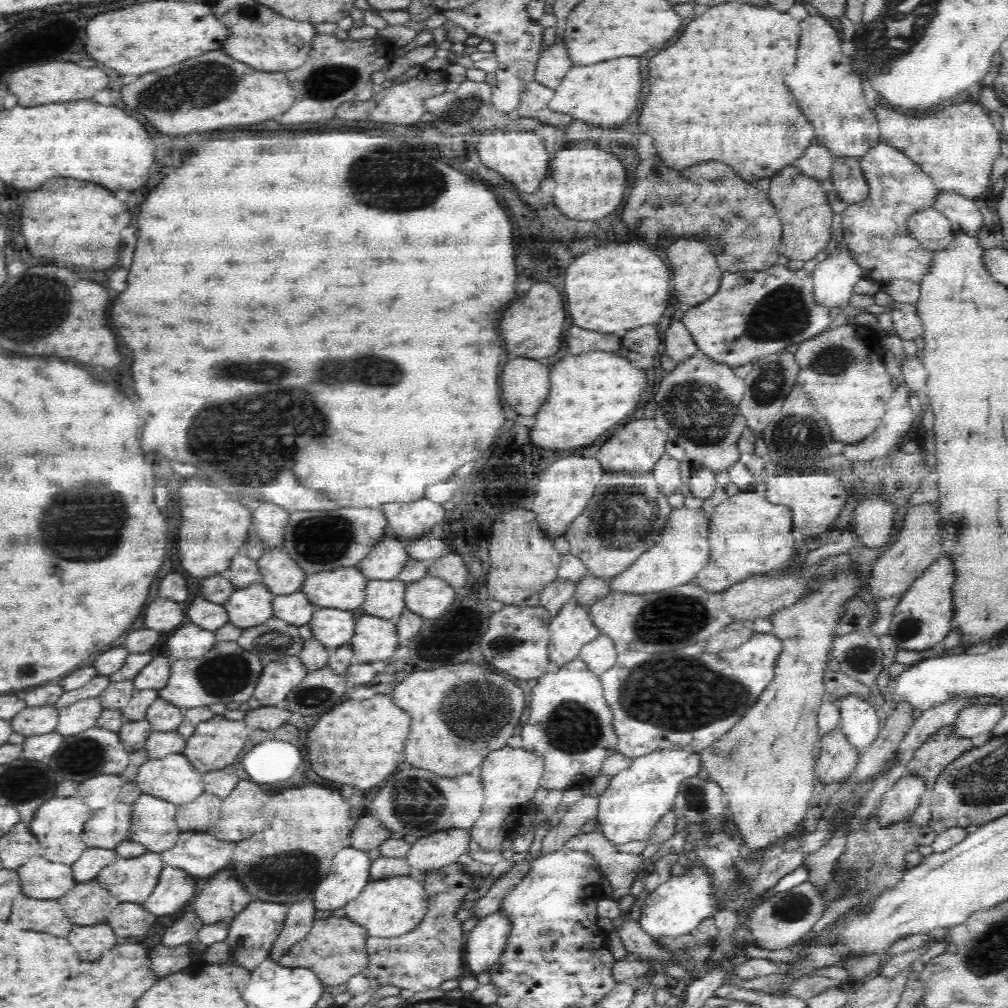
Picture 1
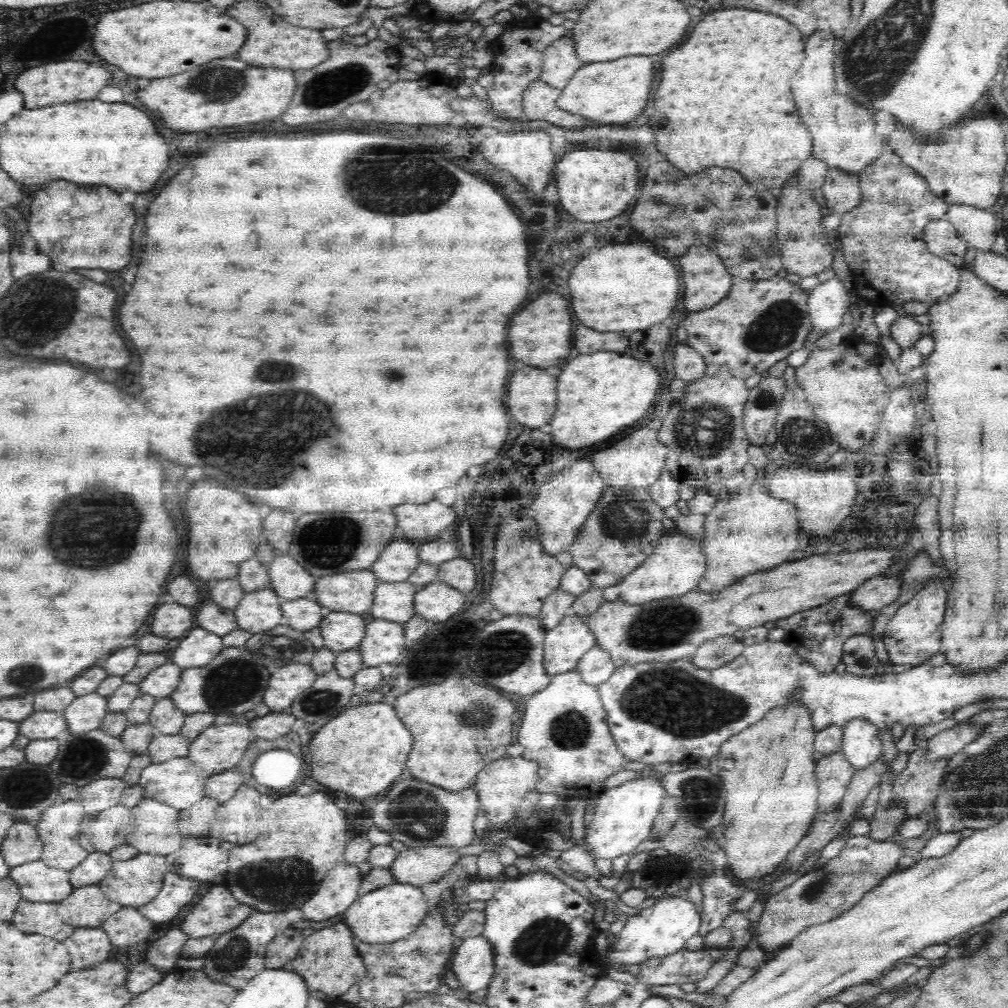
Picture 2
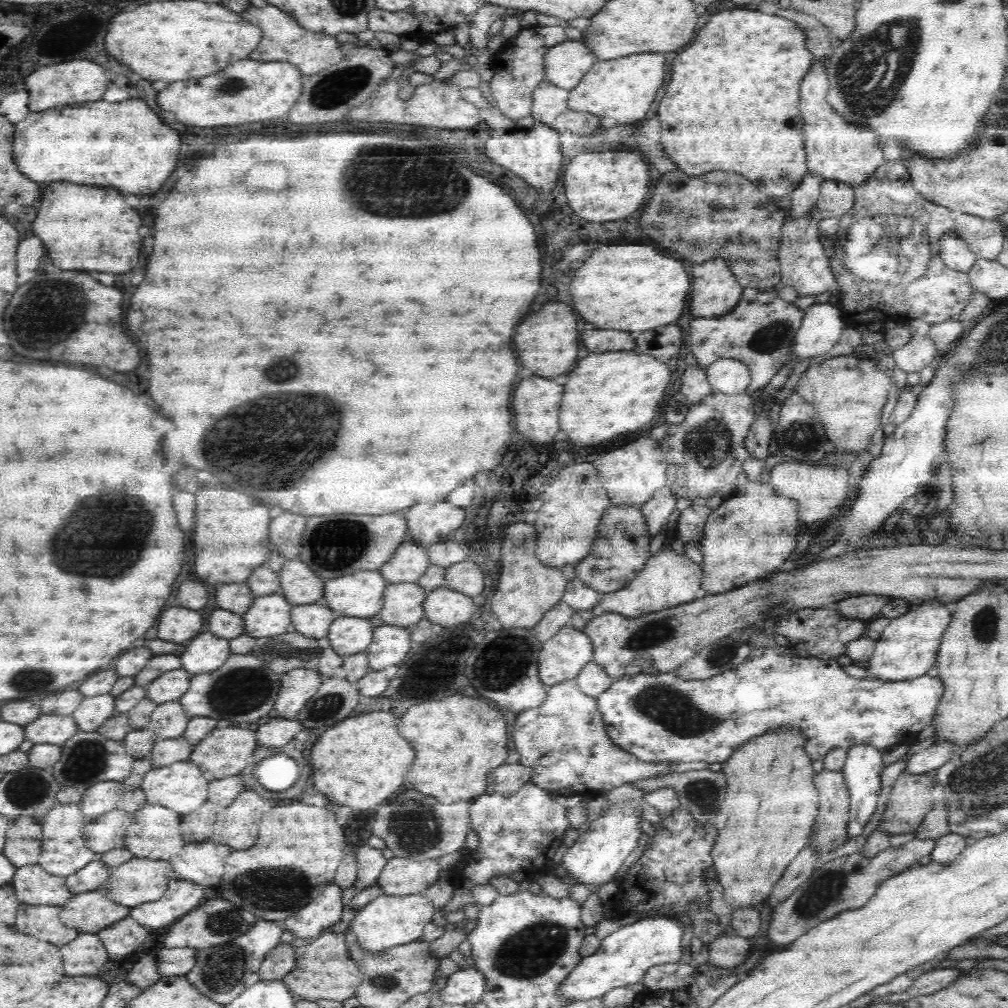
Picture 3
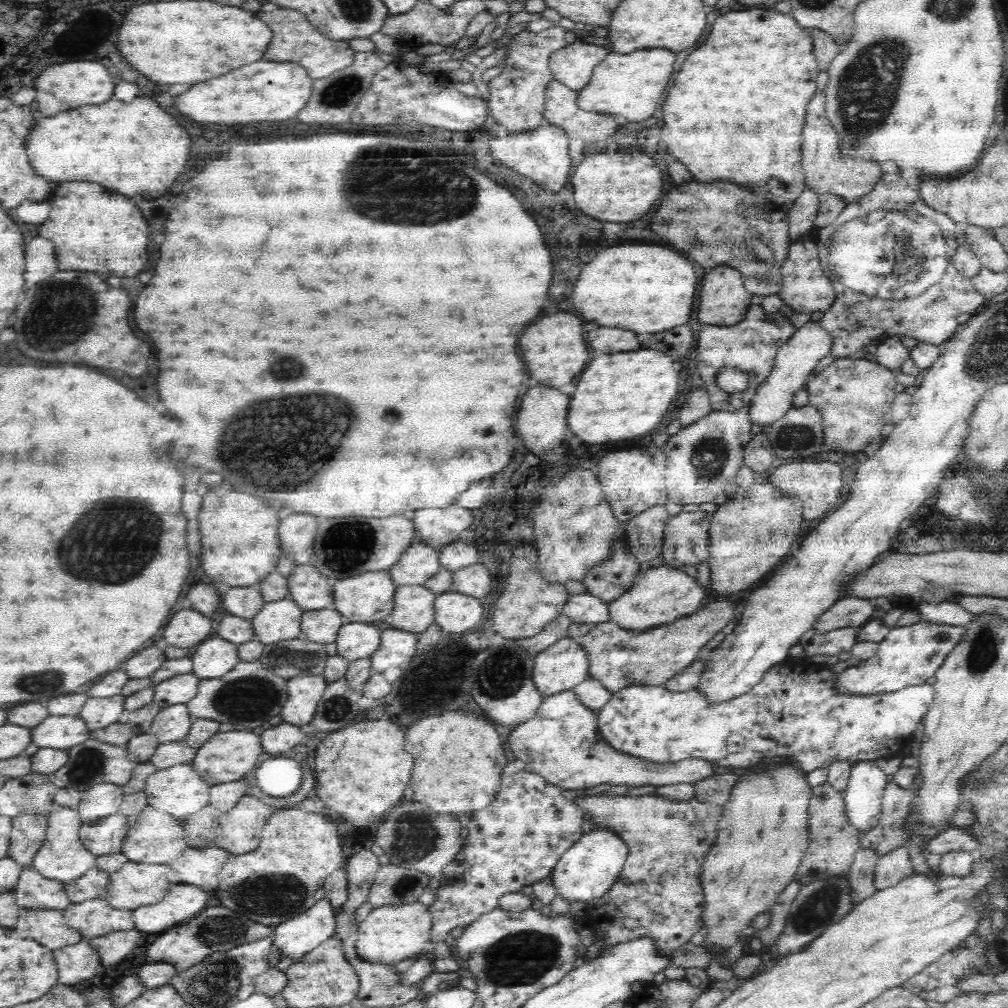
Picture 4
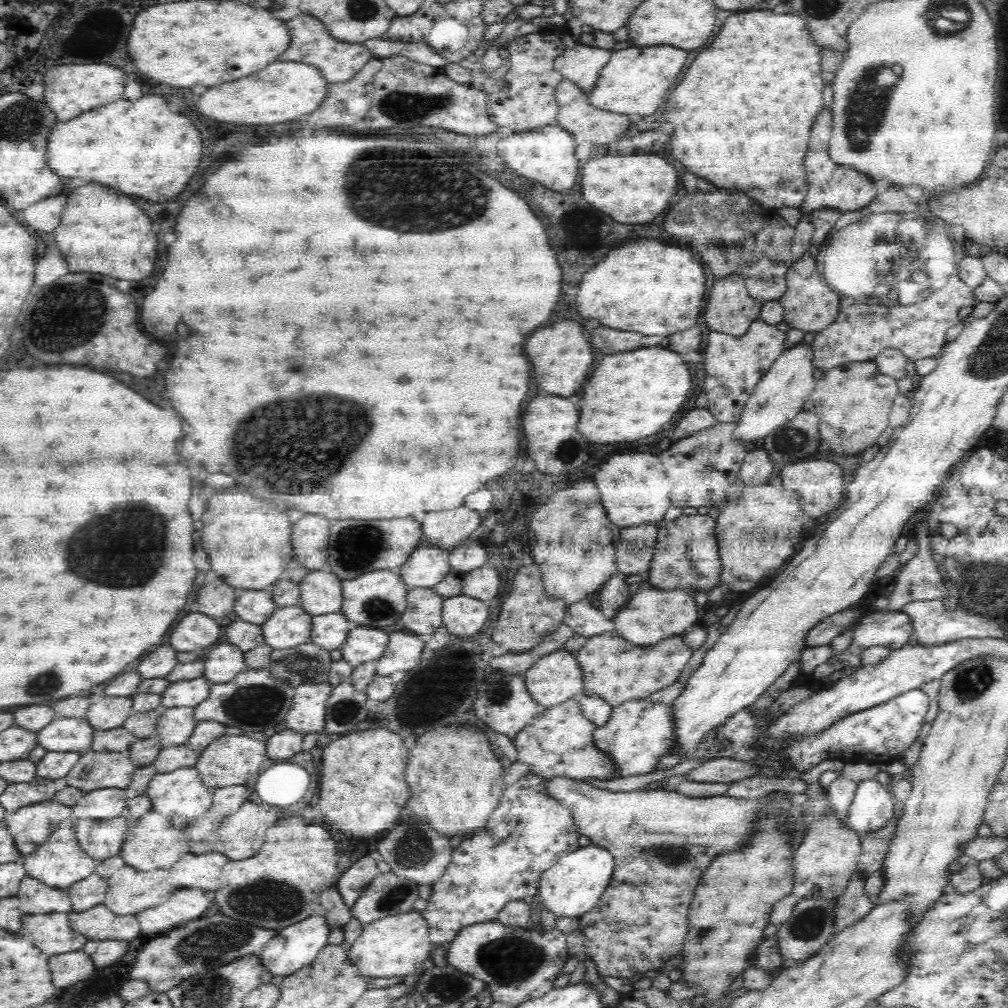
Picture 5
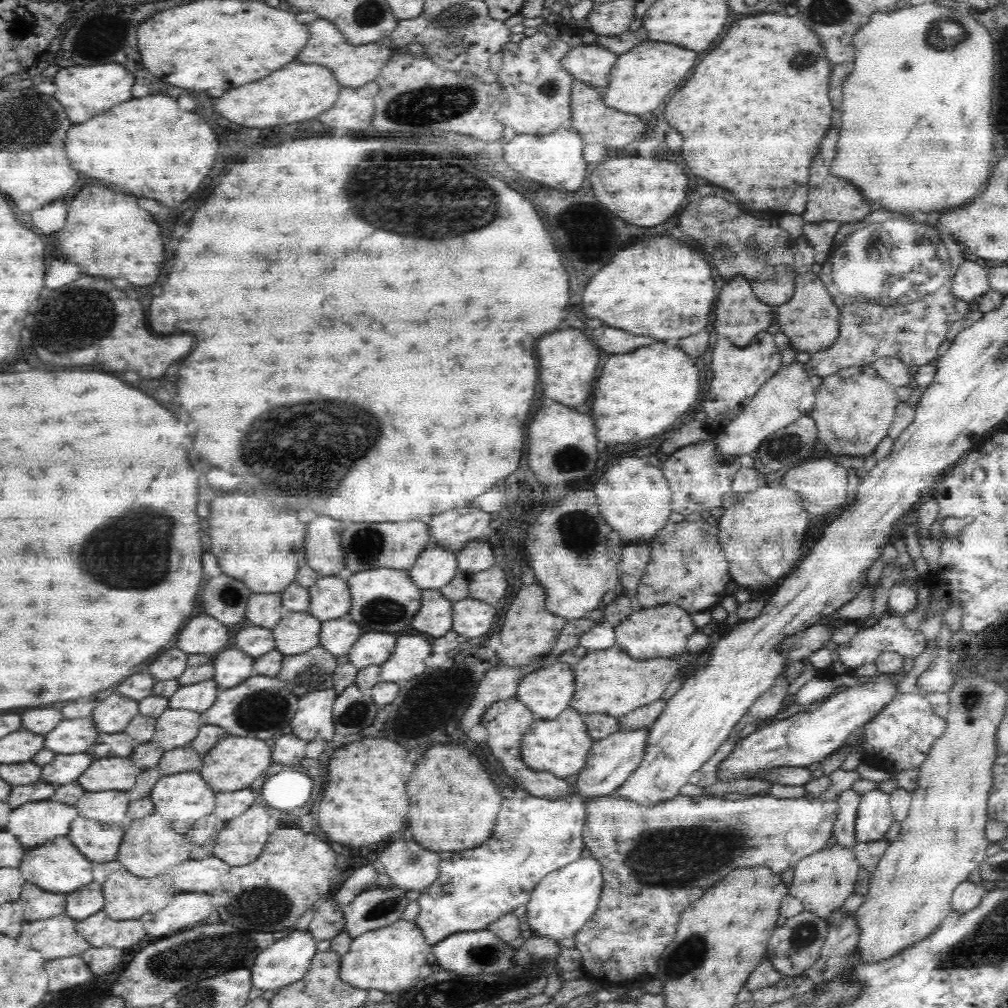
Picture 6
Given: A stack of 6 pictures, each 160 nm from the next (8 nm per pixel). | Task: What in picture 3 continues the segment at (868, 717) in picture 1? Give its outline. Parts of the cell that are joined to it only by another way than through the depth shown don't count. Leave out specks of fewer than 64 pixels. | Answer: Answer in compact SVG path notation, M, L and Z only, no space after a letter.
M852 742L848 746L846 760L842 768L850 793L850 810L845 831L845 844L854 840L854 838L858 838L858 836L862 836L864 826L868 824L870 816L876 810L876 803L882 786L880 776L882 776L882 771L885 768L882 761L882 751L882 749L872 746L871 742Z

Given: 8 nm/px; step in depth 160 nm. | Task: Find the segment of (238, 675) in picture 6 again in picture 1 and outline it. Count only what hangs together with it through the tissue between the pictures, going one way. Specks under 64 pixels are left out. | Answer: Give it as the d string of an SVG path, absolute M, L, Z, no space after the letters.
M186 623L172 630L172 636L166 641L166 647L170 652L170 660L174 661L178 658L202 656L215 642L212 631L194 623Z

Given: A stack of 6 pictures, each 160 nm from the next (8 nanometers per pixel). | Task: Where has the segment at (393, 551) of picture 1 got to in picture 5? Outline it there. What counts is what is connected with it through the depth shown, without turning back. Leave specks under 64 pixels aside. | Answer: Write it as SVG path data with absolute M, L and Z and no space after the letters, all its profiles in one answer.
M422 543L408 556L406 562L399 566L400 578L408 589L416 587L432 587L444 580L448 574L447 552L440 547Z

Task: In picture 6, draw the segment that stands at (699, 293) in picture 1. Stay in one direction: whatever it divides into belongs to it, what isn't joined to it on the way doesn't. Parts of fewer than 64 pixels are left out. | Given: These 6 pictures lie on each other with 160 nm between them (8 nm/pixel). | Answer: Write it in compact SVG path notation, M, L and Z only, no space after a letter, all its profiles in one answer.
M742 275L736 276L732 282L724 284L718 292L716 310L714 310L714 330L718 337L728 337L736 346L744 346L754 338L756 332L767 330L772 318L774 306L756 298L748 279Z

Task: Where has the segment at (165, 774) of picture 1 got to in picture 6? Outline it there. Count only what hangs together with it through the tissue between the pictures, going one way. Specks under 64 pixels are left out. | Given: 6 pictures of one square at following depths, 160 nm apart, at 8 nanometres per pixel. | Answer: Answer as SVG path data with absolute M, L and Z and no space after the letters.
M199 771L177 772L170 775L164 775L154 783L149 797L152 799L155 812L164 816L172 824L180 824L174 831L180 833L188 833L190 827L202 816L214 812L214 796L213 791Z

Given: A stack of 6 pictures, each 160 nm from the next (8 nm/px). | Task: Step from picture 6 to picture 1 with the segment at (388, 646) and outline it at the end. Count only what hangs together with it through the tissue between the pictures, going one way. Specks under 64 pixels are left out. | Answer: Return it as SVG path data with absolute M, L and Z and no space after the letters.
M318 607L308 622L312 635L325 647L349 645L354 633L355 615L334 607Z

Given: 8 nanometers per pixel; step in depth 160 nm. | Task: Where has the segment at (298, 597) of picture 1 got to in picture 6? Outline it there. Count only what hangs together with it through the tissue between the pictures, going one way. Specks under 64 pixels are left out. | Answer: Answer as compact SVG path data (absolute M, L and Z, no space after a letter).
M338 616L320 622L319 644L335 657L347 654L347 650L363 633L362 627L347 616Z

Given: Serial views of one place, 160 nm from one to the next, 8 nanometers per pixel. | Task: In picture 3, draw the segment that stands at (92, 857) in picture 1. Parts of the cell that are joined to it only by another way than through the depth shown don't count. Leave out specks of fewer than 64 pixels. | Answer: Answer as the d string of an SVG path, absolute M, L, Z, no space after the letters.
M97 858L69 875L66 885L68 885L73 895L82 891L96 890L108 881L112 872L112 867Z

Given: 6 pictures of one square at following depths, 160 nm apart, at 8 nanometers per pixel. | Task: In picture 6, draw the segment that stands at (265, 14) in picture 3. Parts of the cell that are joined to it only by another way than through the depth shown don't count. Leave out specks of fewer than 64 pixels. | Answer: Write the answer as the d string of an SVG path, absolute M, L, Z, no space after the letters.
M325 19L306 22L306 32L308 33L308 41L296 54L296 58L292 58L292 60L326 67L341 87L356 88L356 86L374 80L378 70L391 57L388 47L384 47L380 43L348 44L348 41L338 32L338 29Z

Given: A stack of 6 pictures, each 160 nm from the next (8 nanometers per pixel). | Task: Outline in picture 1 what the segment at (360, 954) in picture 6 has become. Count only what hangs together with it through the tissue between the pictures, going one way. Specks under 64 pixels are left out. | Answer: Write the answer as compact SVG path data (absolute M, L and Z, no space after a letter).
M395 875L371 881L360 893L343 908L348 919L368 929L369 936L388 938L410 932L420 924L428 912L429 898L424 891L422 881L407 875Z

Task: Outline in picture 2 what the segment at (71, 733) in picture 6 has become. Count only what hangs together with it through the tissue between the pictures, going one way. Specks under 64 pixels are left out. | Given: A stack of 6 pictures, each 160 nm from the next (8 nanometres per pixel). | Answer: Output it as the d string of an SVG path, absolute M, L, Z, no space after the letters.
M34 710L17 723L19 734L29 740L62 737L66 731L62 710Z

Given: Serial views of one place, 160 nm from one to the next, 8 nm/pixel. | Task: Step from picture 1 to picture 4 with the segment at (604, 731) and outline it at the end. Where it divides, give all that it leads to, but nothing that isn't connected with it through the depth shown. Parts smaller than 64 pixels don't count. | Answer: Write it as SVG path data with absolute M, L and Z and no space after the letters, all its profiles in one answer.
M566 688L560 692L554 692L550 696L545 696L536 716L512 727L508 742L515 758L525 762L524 770L539 774L548 784L561 790L586 789L591 786L598 786L598 784L624 784L624 786L634 787L652 784L659 787L678 783L692 783L713 774L714 765L702 759L664 760L662 762L661 760L646 760L620 752L612 748L612 745L608 744L608 741L601 735L598 719L596 710L584 704L574 688Z

